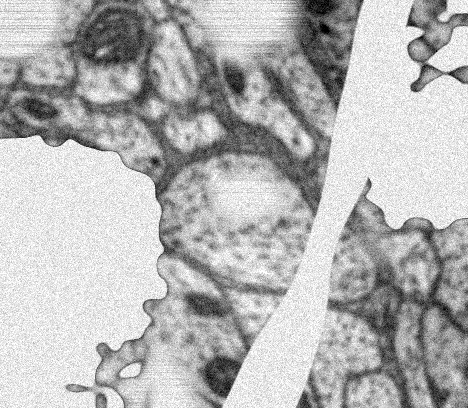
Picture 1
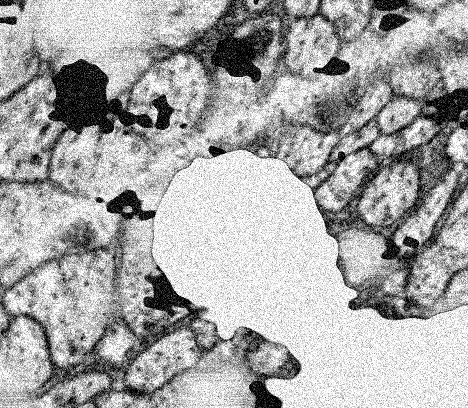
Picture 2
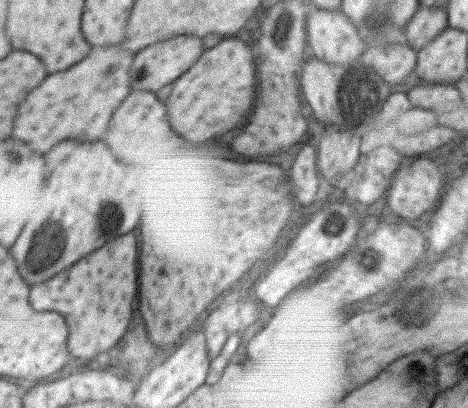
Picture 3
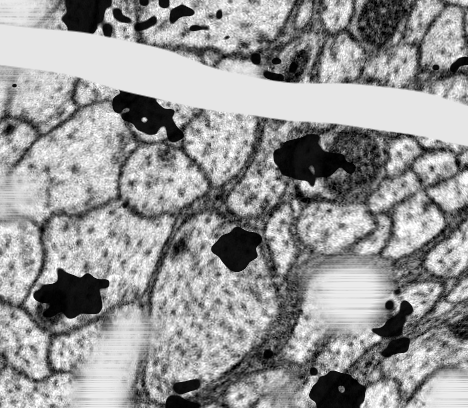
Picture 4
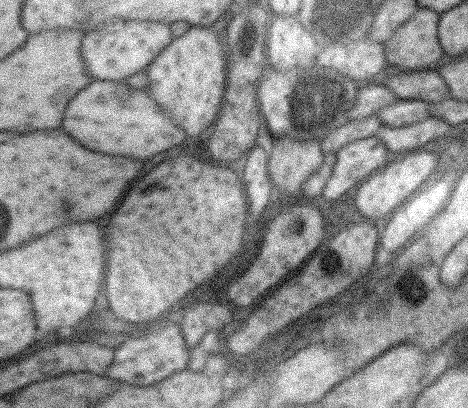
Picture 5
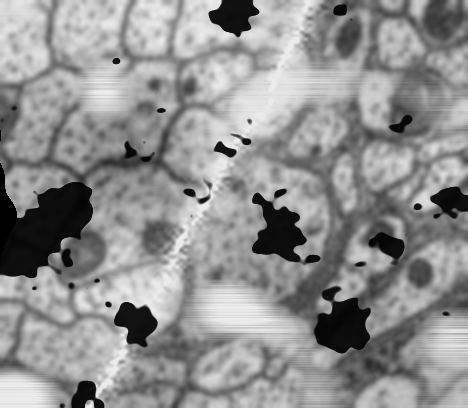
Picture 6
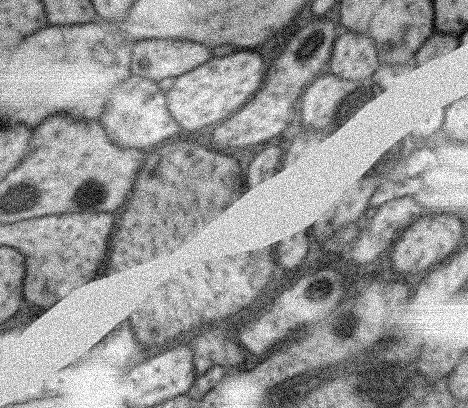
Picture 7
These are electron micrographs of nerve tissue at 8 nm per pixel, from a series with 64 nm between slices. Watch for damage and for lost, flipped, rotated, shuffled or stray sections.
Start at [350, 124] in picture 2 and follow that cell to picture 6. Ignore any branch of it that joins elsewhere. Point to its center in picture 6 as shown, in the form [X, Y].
[464, 110]

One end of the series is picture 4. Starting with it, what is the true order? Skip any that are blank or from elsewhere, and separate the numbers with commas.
4, 5, 1, 6, 3, 7, 2

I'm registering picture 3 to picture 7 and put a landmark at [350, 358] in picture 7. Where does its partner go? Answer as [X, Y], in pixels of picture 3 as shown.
[375, 290]

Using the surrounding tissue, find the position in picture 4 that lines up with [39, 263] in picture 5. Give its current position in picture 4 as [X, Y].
[86, 346]

